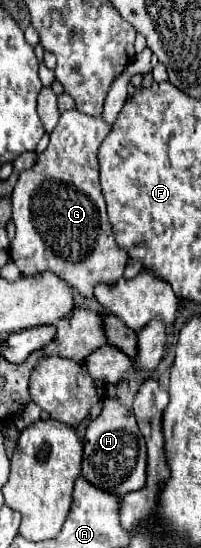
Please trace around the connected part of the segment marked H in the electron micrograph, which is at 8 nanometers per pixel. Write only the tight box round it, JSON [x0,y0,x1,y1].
[82,400,148,498]

